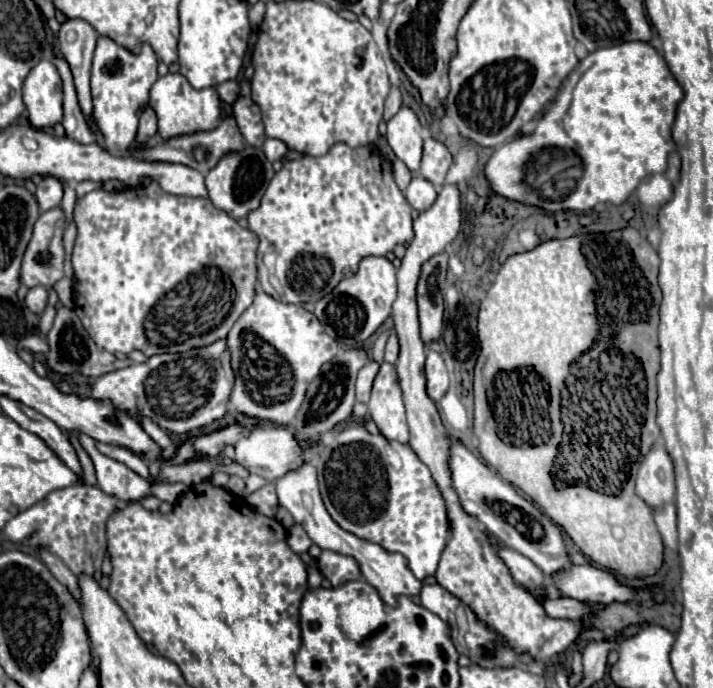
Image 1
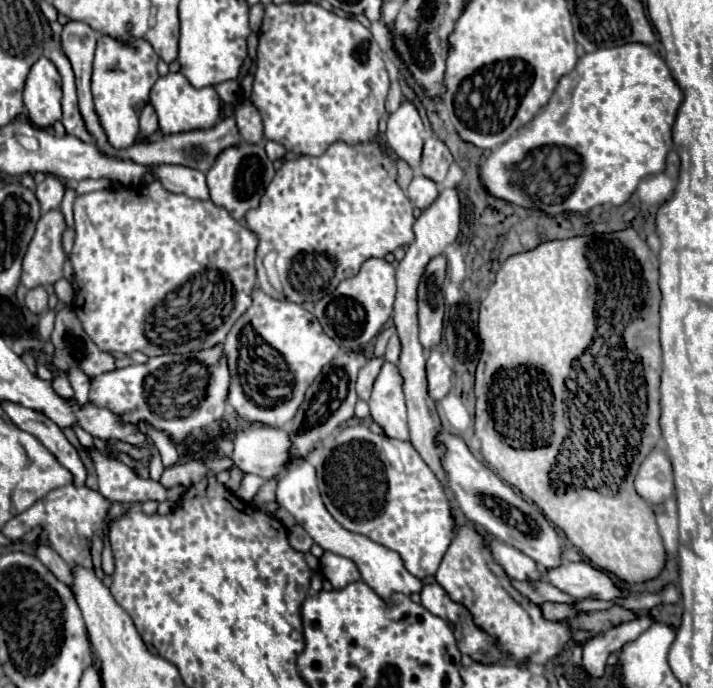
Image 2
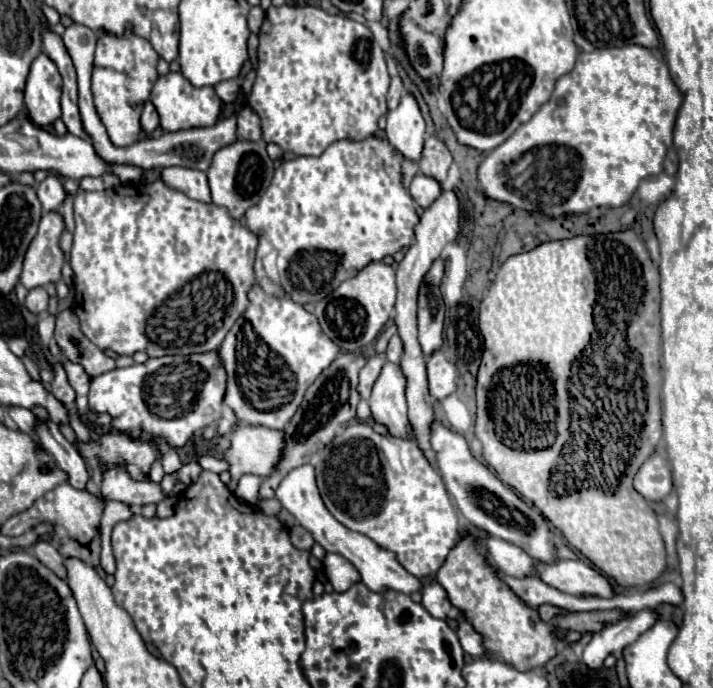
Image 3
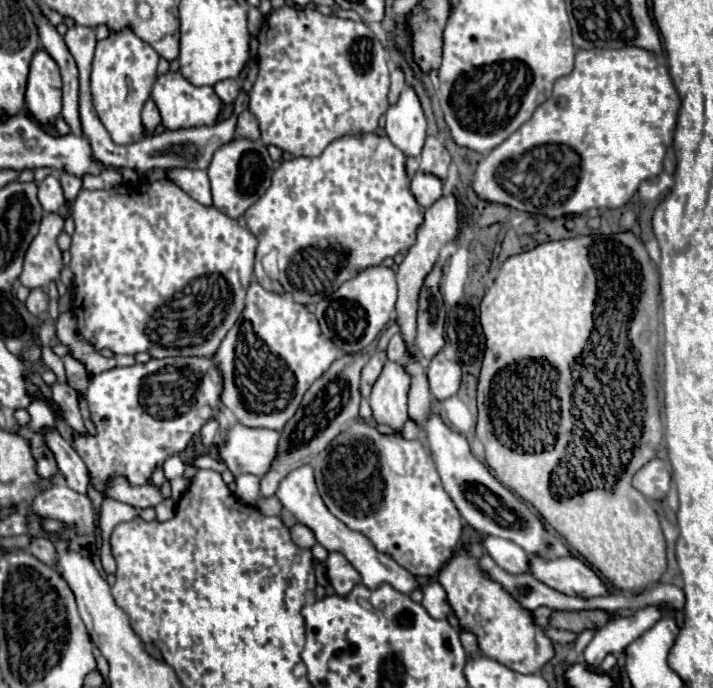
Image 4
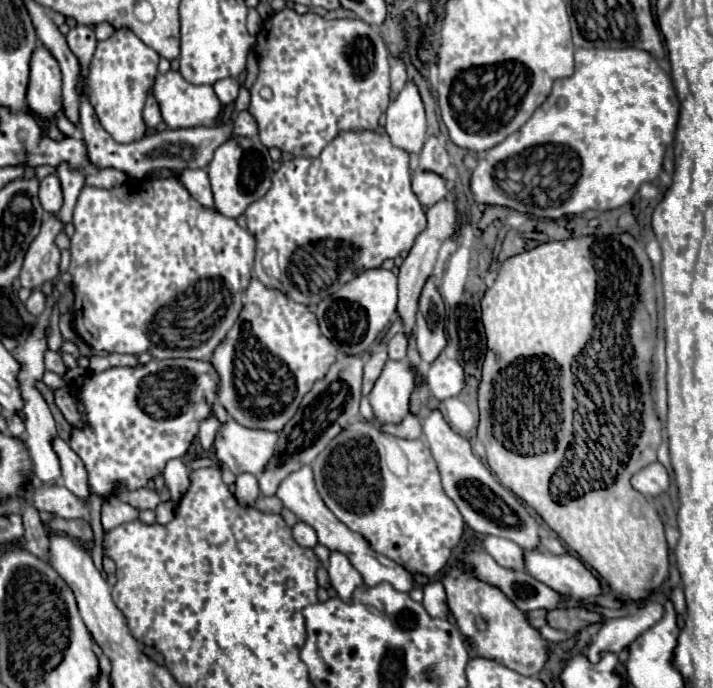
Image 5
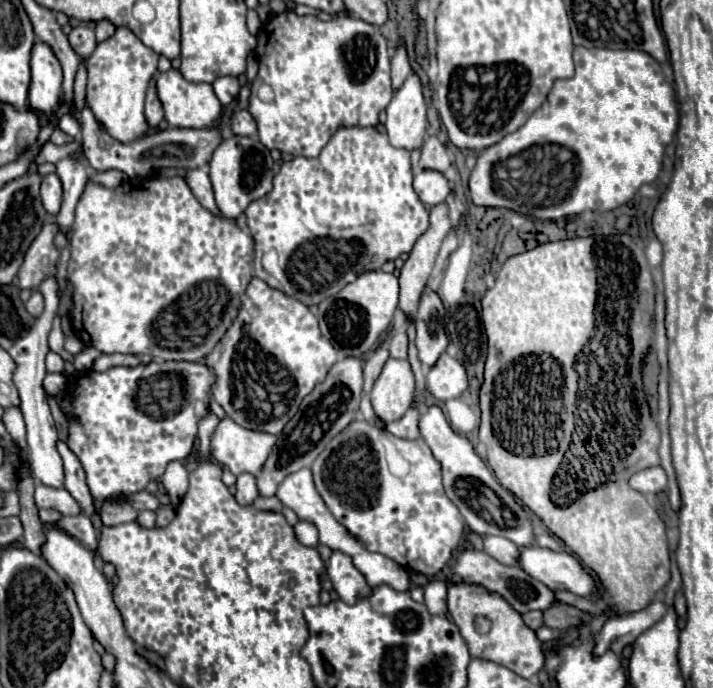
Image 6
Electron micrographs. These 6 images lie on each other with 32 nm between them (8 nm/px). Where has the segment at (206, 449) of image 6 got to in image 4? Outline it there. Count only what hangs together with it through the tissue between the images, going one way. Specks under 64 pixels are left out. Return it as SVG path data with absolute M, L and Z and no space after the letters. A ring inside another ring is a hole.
M210 420L208 424L202 426L202 442L204 442L204 446L208 446L208 444L214 442L216 430L218 430L218 422L216 420Z

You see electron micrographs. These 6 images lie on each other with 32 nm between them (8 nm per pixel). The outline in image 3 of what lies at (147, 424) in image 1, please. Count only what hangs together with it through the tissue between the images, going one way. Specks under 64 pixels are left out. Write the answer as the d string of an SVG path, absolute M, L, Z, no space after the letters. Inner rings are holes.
M160 442L160 444L158 444L158 448L160 448L160 452L162 452L164 472L176 472L176 470L182 466L182 462L180 462L178 454L174 452L174 448L172 448L172 446L168 446L168 444L164 442Z

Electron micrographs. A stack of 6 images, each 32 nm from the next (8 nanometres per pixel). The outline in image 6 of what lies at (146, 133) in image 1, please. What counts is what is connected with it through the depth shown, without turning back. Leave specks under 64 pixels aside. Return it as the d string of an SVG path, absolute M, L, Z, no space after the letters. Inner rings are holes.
M154 80L148 88L148 94L146 94L146 108L144 108L144 116L146 116L146 122L150 128L156 128L162 118L164 118L164 112L162 112L162 104L156 96L156 88L154 88Z

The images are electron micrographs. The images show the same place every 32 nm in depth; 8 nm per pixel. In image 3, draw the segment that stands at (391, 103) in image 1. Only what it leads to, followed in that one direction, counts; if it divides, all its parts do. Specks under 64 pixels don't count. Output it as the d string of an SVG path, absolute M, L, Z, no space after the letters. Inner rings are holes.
M394 76L390 84L390 92L388 92L388 110L396 108L396 104L400 102L400 96L402 96L402 80L400 76Z

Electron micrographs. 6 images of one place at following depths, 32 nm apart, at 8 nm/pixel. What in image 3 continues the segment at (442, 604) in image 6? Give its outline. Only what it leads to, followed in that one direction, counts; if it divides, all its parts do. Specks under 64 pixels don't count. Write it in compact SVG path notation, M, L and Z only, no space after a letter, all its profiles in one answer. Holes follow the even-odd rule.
M432 582L422 588L422 606L436 618L452 618L452 620L460 618L458 608L452 606L444 588L438 582Z

